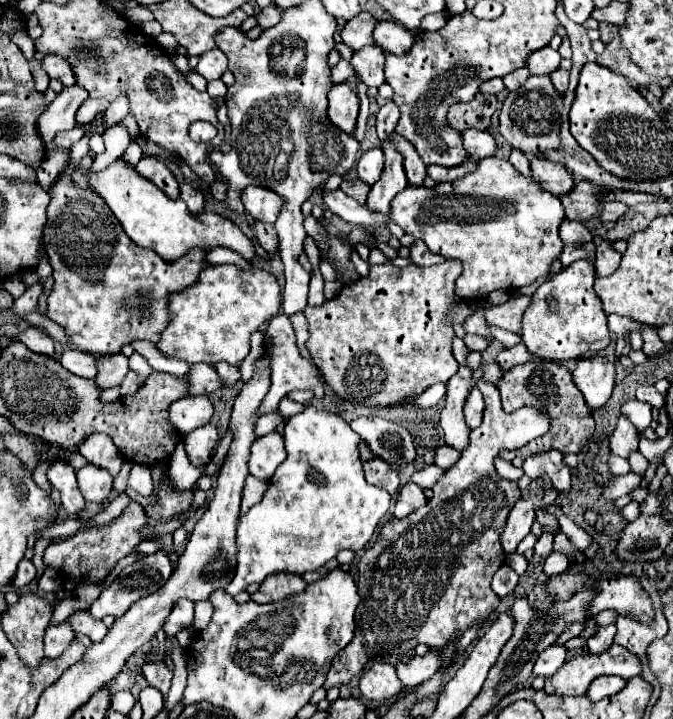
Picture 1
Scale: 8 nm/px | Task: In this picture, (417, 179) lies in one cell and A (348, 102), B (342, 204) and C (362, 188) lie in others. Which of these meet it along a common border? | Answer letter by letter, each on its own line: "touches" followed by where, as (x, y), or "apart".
A: apart
B: touches (415, 185)
C: apart

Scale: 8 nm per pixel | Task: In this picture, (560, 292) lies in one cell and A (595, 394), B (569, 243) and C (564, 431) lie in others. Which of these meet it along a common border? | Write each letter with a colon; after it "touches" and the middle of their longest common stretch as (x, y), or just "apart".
A: touches (586, 357)
B: touches (579, 259)
C: touches (547, 360)

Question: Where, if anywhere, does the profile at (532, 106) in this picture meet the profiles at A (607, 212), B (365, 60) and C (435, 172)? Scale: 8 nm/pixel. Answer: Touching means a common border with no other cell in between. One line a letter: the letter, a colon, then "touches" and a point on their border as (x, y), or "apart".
A: apart
B: apart
C: apart

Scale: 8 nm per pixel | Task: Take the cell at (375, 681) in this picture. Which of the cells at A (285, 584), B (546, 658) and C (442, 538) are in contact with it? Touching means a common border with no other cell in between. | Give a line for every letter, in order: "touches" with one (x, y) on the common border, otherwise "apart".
A: apart
B: apart
C: touches (370, 663)

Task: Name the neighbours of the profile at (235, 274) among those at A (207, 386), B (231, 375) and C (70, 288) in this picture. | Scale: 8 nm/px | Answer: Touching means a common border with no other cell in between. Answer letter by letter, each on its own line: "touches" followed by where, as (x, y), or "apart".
A: touches (202, 362)
B: touches (227, 362)
C: touches (176, 292)

